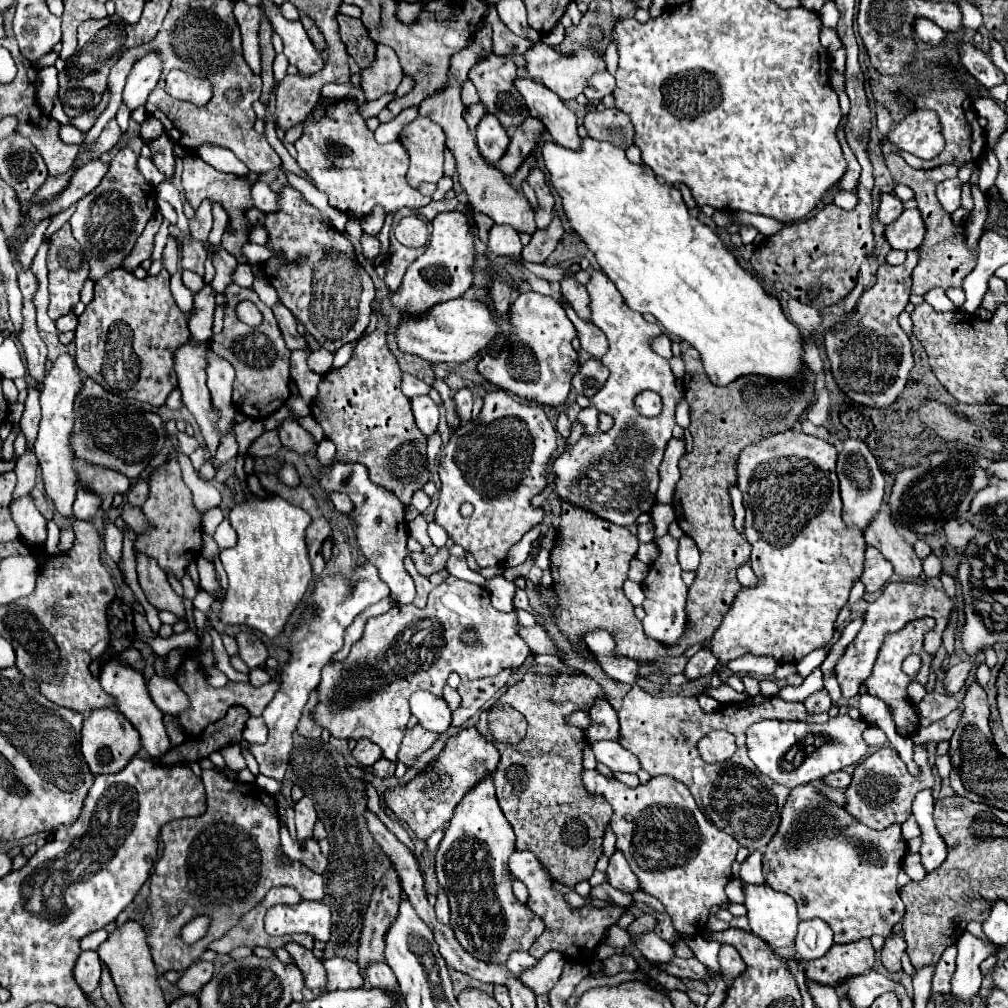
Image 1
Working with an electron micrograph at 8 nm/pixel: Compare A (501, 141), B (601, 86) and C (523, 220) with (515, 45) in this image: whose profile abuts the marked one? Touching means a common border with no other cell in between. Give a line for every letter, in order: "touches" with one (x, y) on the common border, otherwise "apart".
A: apart
B: apart
C: touches (492, 33)

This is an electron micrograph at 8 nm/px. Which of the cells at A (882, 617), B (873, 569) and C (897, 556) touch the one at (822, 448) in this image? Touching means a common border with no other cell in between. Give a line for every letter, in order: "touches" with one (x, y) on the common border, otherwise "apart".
A: apart
B: touches (863, 562)
C: touches (863, 538)

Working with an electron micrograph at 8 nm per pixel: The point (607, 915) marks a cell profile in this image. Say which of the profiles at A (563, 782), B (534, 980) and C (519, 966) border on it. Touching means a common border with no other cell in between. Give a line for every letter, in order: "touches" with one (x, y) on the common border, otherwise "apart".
A: touches (537, 859)
B: touches (557, 951)
C: touches (532, 955)

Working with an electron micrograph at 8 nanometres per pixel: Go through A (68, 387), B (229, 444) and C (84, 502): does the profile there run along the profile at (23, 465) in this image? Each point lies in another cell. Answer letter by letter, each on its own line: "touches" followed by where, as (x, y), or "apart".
A: touches (37, 459)
B: apart
C: apart

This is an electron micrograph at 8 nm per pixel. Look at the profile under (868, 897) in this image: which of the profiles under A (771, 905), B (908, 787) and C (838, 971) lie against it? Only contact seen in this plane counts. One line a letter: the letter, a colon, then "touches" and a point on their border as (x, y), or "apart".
A: touches (787, 895)
B: touches (866, 825)
C: touches (852, 941)

